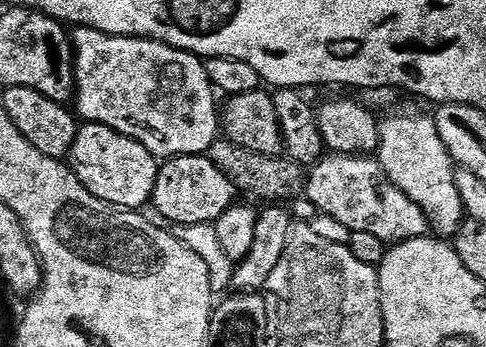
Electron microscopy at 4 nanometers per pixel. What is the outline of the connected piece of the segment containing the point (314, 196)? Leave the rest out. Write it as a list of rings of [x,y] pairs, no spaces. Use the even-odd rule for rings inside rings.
[[[331,152],[320,158],[306,175],[305,198],[345,229],[368,234],[379,242],[408,242],[429,234],[425,212],[387,179],[387,173],[371,156]]]

